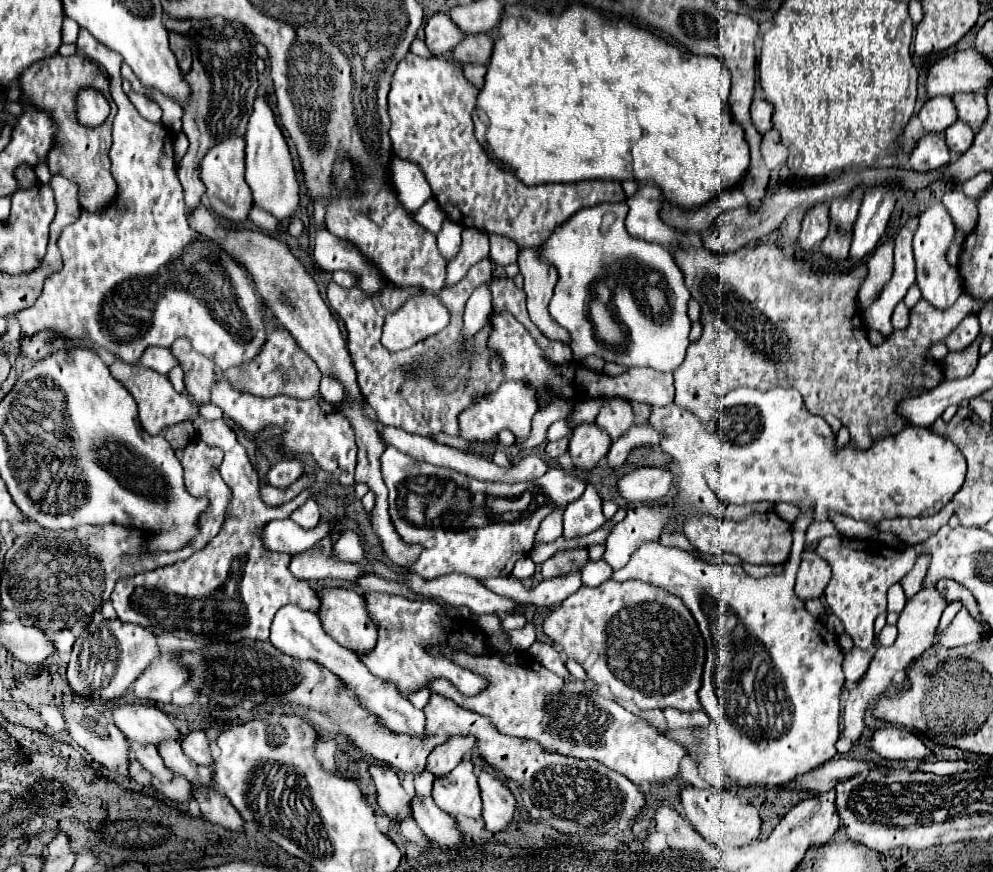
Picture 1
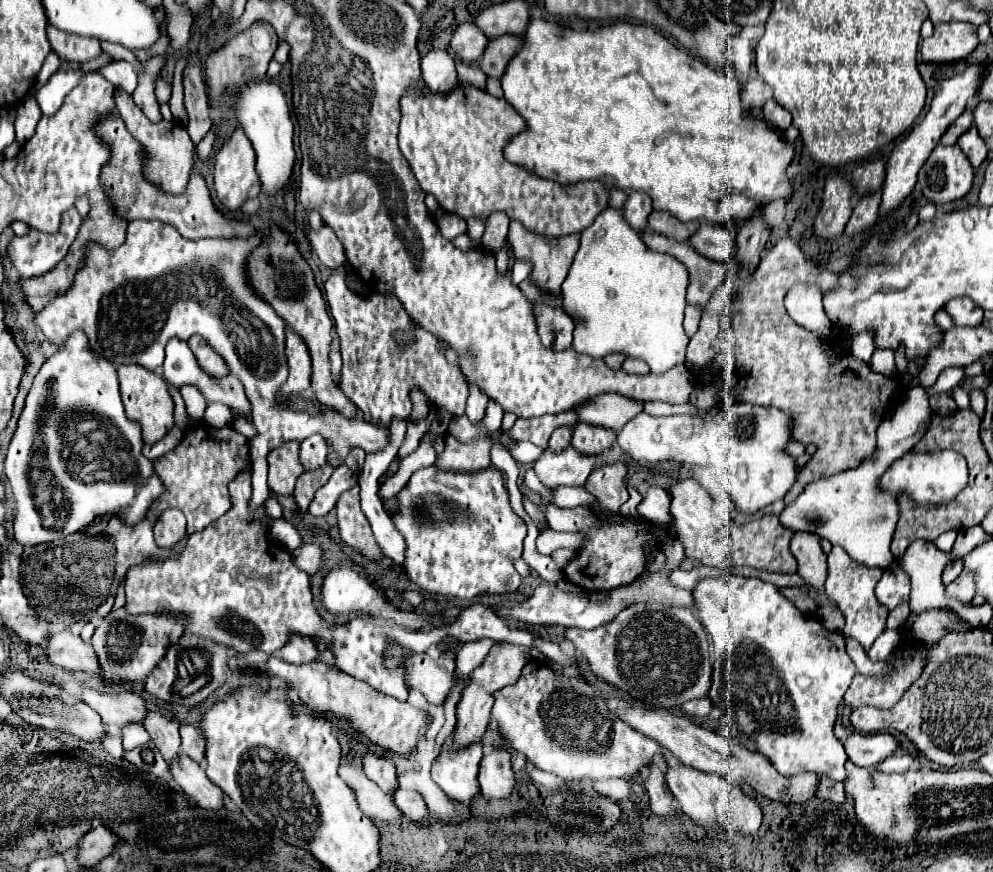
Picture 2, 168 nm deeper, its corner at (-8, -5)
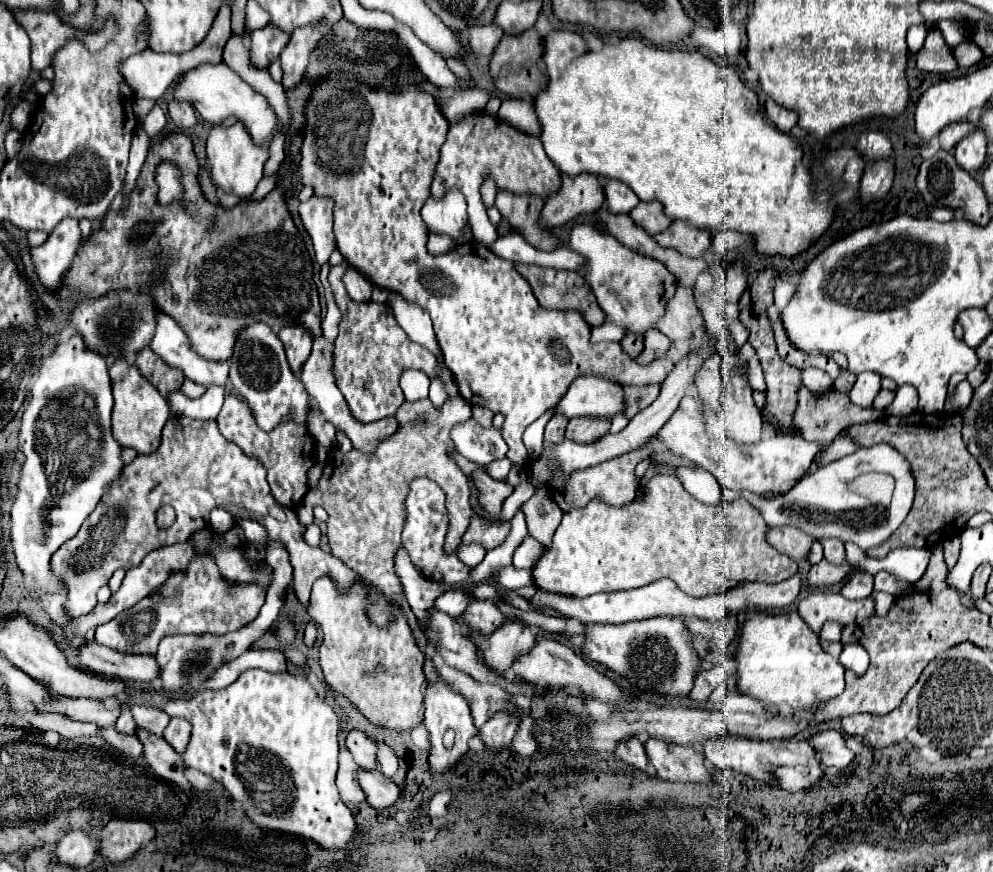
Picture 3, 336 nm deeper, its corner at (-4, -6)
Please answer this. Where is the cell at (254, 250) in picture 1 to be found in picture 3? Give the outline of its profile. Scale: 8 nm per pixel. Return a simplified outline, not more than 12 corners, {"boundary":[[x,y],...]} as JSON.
{"boundary":[[176,163],[156,167],[160,205],[182,203],[184,183]]}

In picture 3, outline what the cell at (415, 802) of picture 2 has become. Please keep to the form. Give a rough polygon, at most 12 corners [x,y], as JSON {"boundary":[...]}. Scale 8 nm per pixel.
{"boundary":[[358,771],[374,809],[388,809],[402,789],[380,771]]}

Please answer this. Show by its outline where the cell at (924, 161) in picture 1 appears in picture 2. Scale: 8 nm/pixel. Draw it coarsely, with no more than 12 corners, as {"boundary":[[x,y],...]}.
{"boundary":[[938,144],[920,168],[928,200],[964,198],[974,170],[956,144]]}

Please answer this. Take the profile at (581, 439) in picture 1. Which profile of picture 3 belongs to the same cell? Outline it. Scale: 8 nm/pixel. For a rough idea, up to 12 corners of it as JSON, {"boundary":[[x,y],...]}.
{"boundary":[[570,419],[566,439],[594,443],[610,429],[608,419]]}

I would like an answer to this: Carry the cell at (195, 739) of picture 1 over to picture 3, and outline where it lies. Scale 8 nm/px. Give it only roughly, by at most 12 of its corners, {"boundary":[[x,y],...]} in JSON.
{"boundary":[[172,717],[164,739],[178,751],[186,751],[190,723]]}

